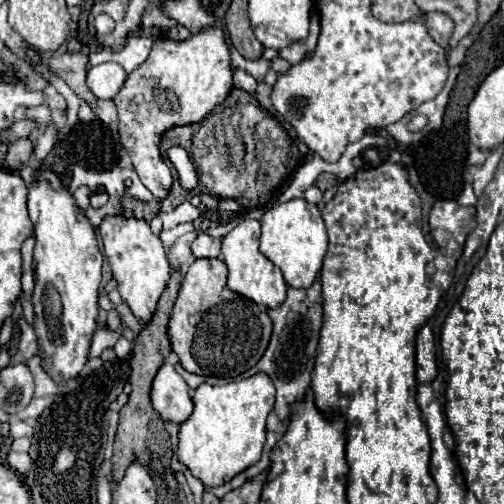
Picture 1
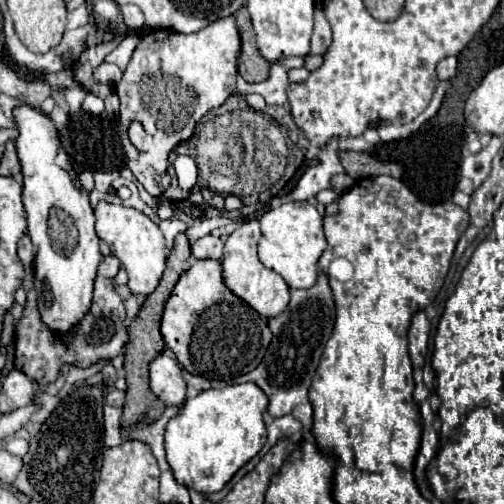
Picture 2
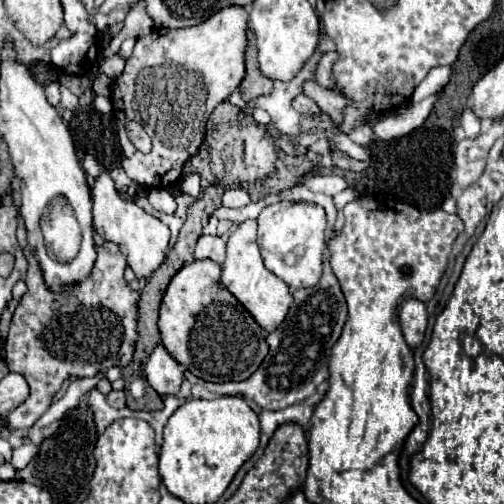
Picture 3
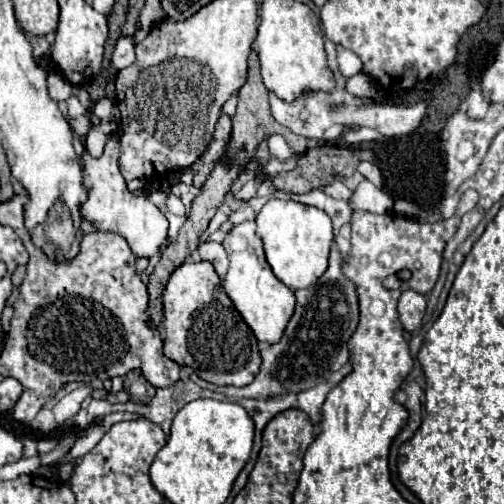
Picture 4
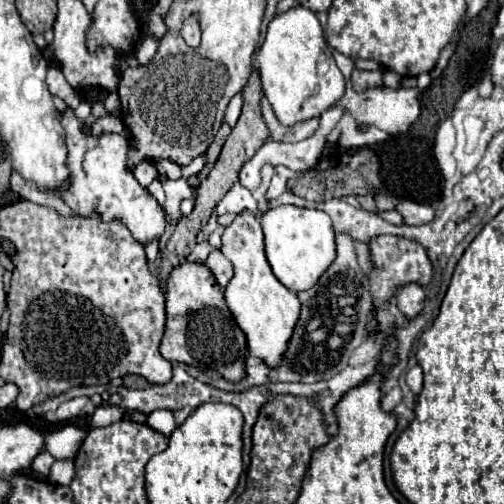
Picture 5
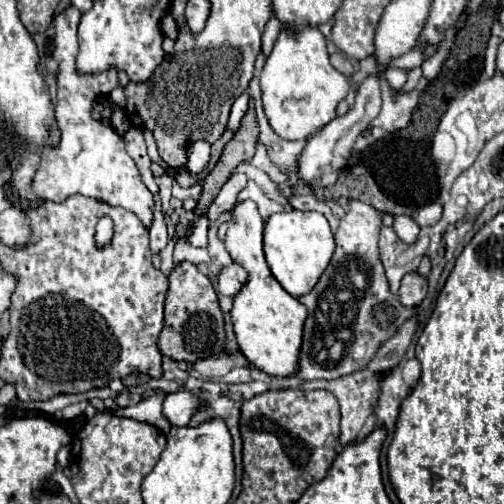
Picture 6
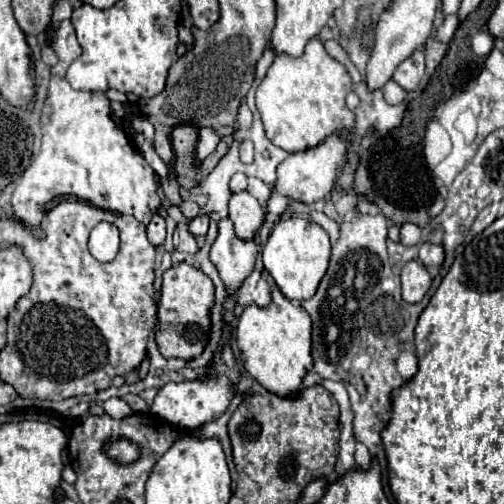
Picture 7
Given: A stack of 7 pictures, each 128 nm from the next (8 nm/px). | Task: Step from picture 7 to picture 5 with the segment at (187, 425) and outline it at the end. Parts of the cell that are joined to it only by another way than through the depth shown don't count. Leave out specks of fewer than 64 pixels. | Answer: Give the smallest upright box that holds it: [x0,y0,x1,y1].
[148,410,174,436]

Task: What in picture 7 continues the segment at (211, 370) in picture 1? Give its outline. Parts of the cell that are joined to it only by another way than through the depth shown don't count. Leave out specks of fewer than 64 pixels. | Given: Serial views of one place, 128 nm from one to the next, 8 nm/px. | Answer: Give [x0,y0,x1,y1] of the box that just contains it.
[156,262,214,360]

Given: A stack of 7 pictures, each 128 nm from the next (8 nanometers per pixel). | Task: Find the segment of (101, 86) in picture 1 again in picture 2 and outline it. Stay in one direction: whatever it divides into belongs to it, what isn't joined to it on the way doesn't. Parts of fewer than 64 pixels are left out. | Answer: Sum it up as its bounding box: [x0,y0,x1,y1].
[94,64,122,86]

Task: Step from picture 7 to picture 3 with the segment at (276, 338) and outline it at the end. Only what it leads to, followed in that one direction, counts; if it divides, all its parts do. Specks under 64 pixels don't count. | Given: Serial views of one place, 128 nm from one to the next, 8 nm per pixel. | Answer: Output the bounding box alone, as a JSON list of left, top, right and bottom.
[222,220,292,332]

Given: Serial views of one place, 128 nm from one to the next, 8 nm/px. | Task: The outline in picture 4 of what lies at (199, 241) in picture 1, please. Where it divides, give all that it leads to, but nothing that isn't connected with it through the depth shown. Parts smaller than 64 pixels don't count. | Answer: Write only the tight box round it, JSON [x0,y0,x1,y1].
[198,240,228,278]

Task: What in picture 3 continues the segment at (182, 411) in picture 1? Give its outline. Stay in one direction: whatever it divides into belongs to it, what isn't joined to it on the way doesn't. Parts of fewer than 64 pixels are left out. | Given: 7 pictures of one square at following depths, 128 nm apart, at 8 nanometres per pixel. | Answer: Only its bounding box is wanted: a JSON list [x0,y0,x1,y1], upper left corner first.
[146,344,184,396]

